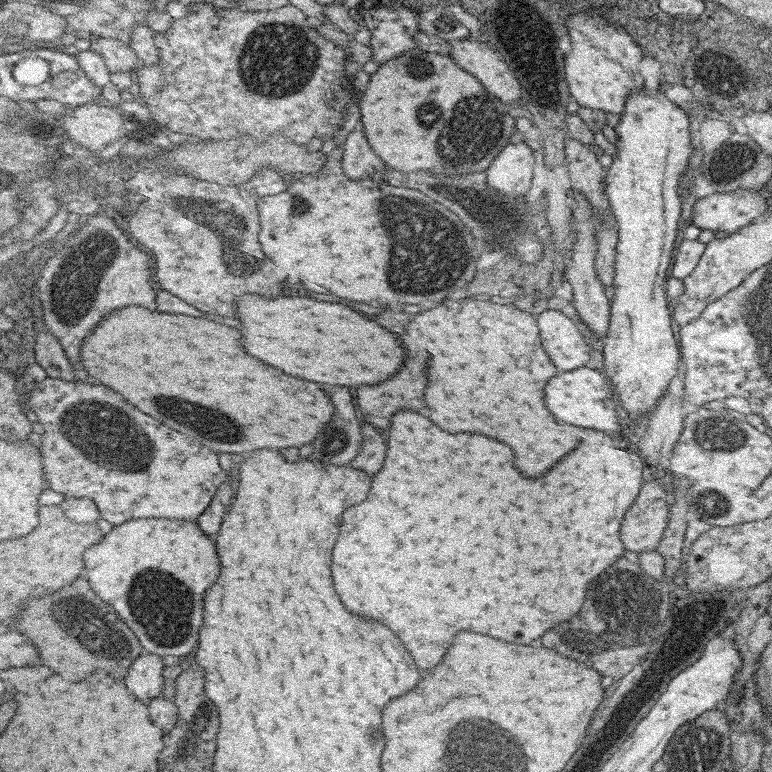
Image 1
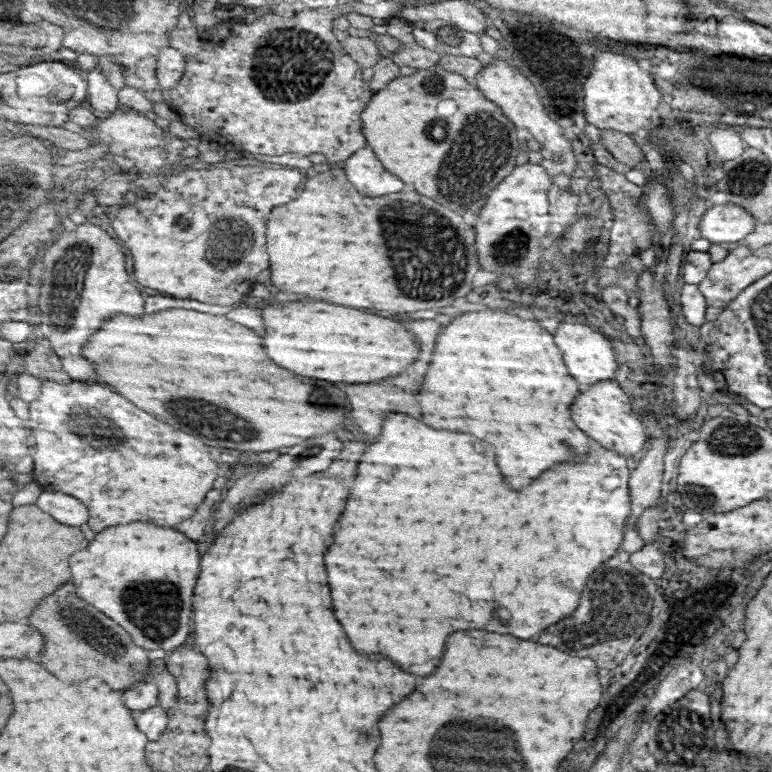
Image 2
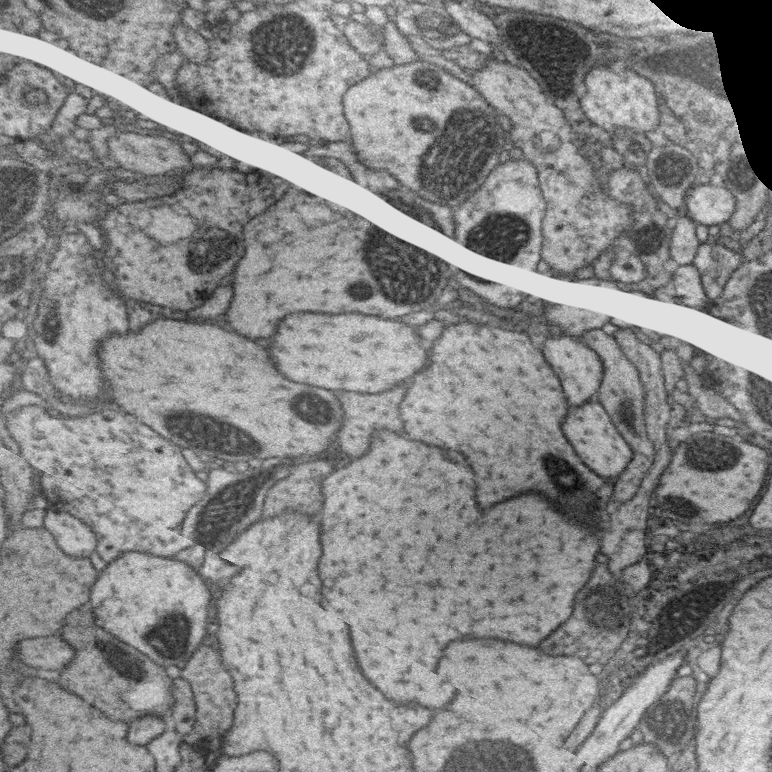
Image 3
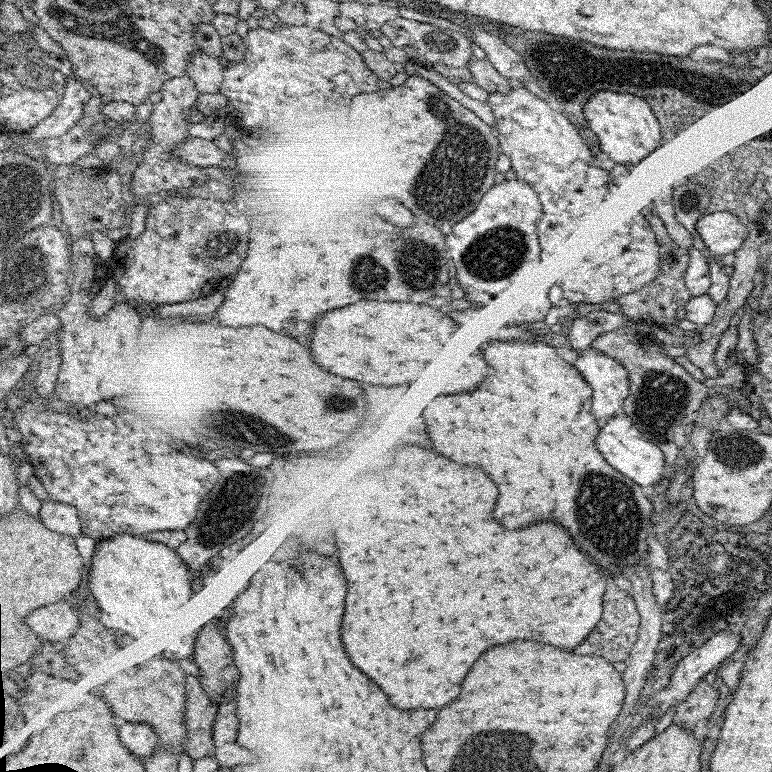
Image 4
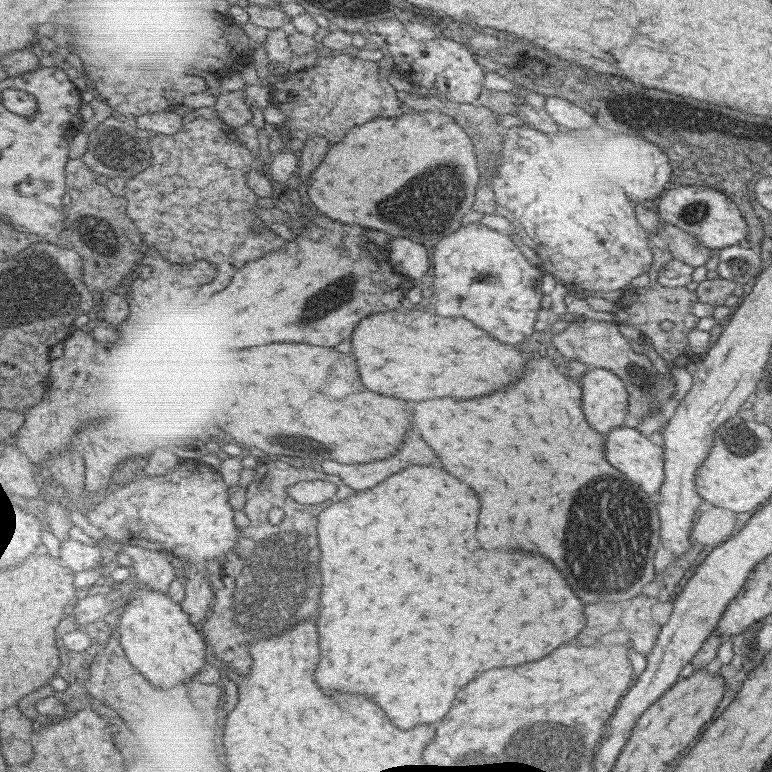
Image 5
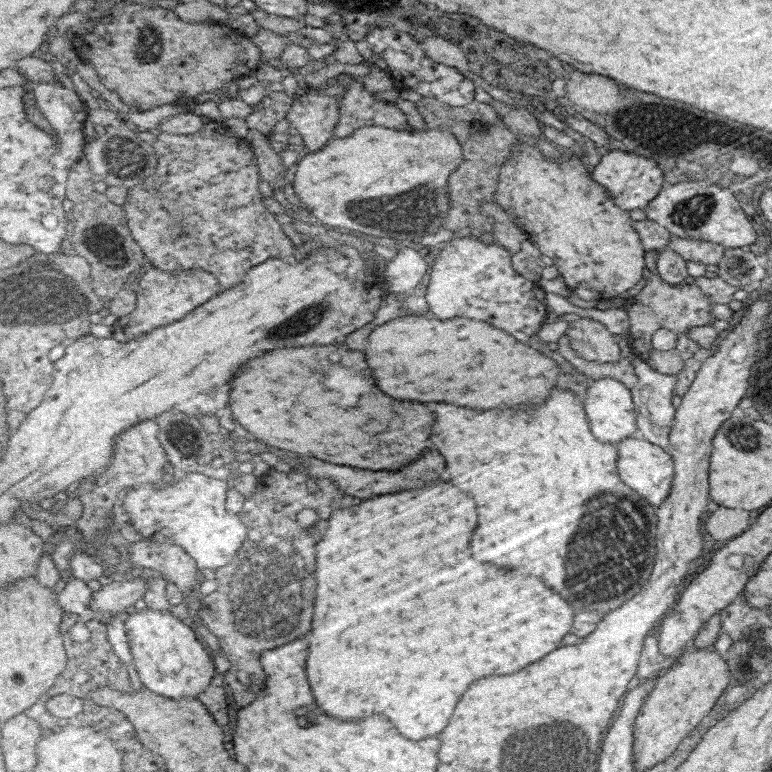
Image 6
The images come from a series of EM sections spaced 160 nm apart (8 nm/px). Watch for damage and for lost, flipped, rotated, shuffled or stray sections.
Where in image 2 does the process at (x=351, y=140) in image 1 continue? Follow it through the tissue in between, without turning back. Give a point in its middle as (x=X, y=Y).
(x=367, y=173)

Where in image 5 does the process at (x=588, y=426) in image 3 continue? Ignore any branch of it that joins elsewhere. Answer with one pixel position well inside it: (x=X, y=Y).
(x=629, y=450)

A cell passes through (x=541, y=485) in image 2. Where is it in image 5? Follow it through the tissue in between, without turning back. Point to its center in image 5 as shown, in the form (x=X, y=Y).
(x=414, y=609)

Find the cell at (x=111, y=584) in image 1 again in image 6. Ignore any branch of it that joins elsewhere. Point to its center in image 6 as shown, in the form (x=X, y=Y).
(x=170, y=661)

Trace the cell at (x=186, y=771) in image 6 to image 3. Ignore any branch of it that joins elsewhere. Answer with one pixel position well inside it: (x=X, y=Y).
(x=119, y=677)

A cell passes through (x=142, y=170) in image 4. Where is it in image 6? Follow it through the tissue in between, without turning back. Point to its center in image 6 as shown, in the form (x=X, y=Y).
(x=203, y=209)

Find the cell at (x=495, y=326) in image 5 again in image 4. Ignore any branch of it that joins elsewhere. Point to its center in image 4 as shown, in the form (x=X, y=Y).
(x=497, y=253)

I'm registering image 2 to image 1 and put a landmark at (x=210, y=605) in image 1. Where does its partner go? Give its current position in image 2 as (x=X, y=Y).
(x=196, y=599)

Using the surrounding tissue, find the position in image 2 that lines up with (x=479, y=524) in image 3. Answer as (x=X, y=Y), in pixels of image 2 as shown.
(x=497, y=518)

